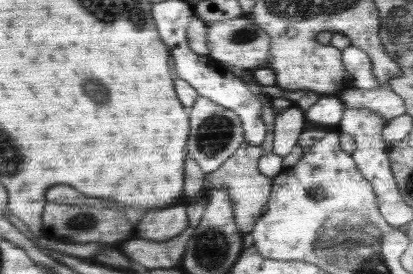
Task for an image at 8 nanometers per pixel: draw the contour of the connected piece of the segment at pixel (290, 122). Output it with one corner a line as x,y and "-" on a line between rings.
308,92
302,95
291,106
281,113
276,113
273,129
273,153
285,157
296,145
300,133
304,130
304,111
308,110
319,98
318,92

